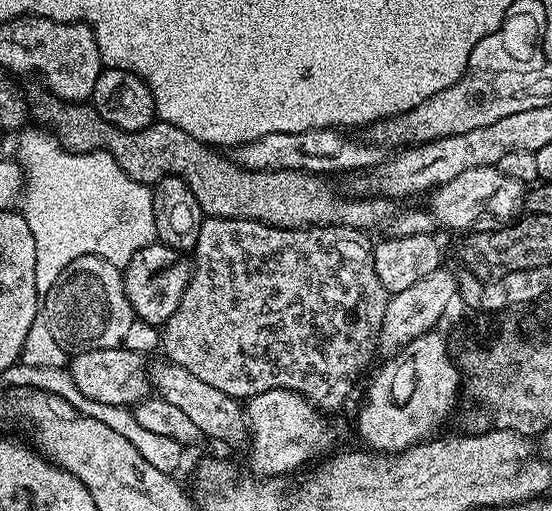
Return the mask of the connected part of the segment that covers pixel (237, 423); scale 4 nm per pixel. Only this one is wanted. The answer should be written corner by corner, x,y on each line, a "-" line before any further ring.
160,358
154,368
154,392
162,397
170,406
178,406
198,426
205,437
212,440
240,440
246,436
246,412
241,401
230,394
222,394
222,390
214,390
214,386
206,386
202,378
194,378
190,370
172,363
167,358

